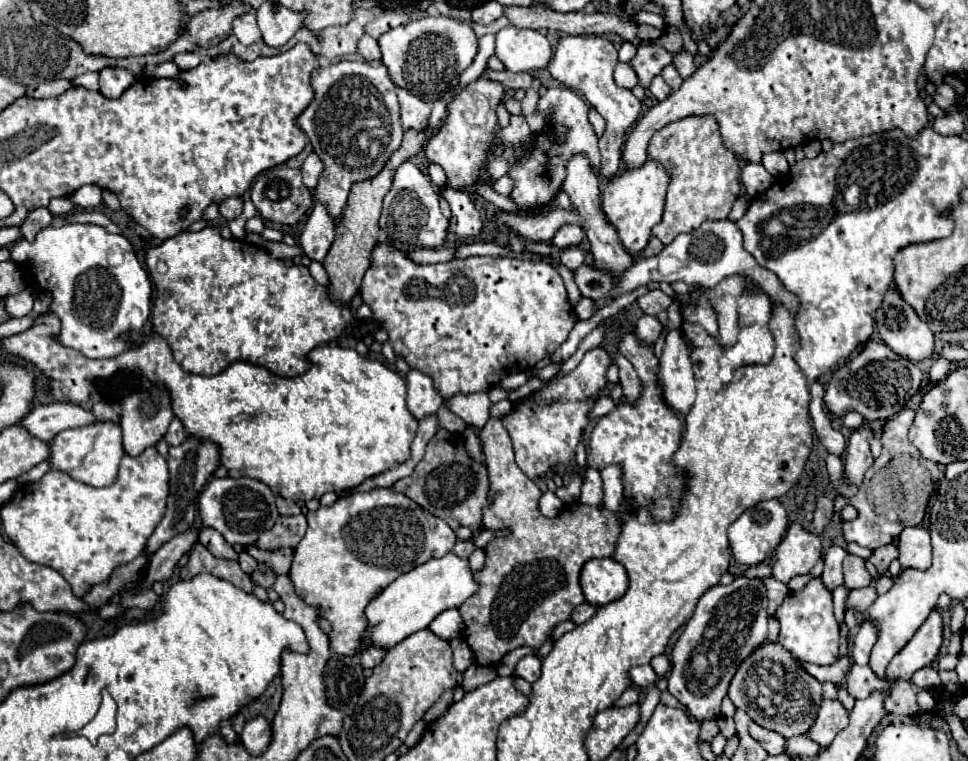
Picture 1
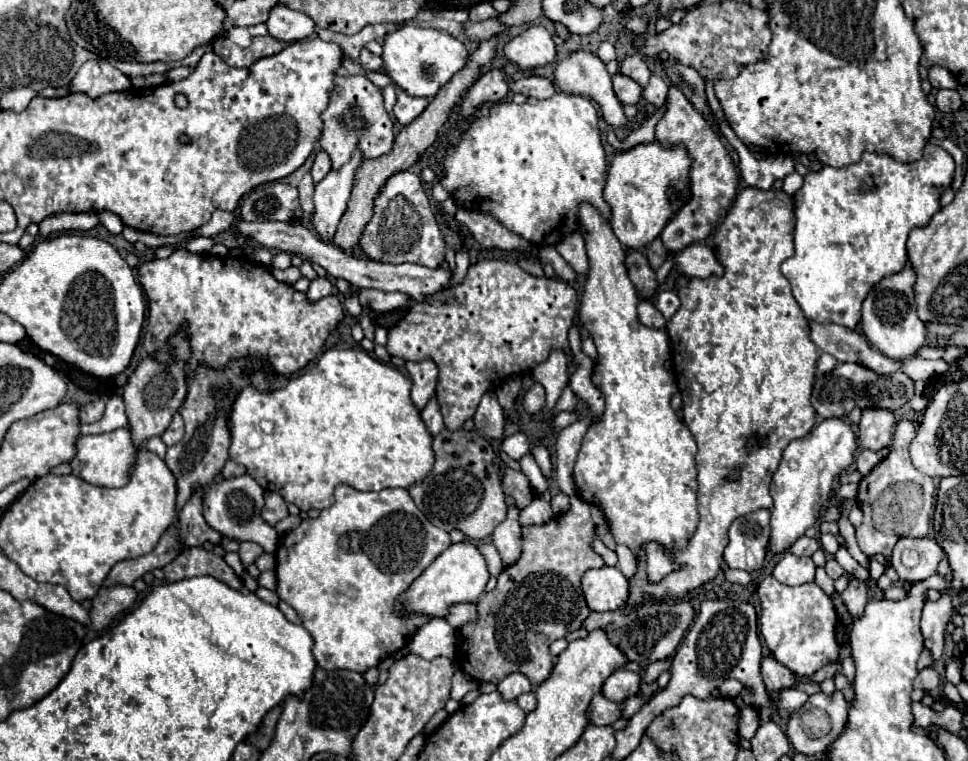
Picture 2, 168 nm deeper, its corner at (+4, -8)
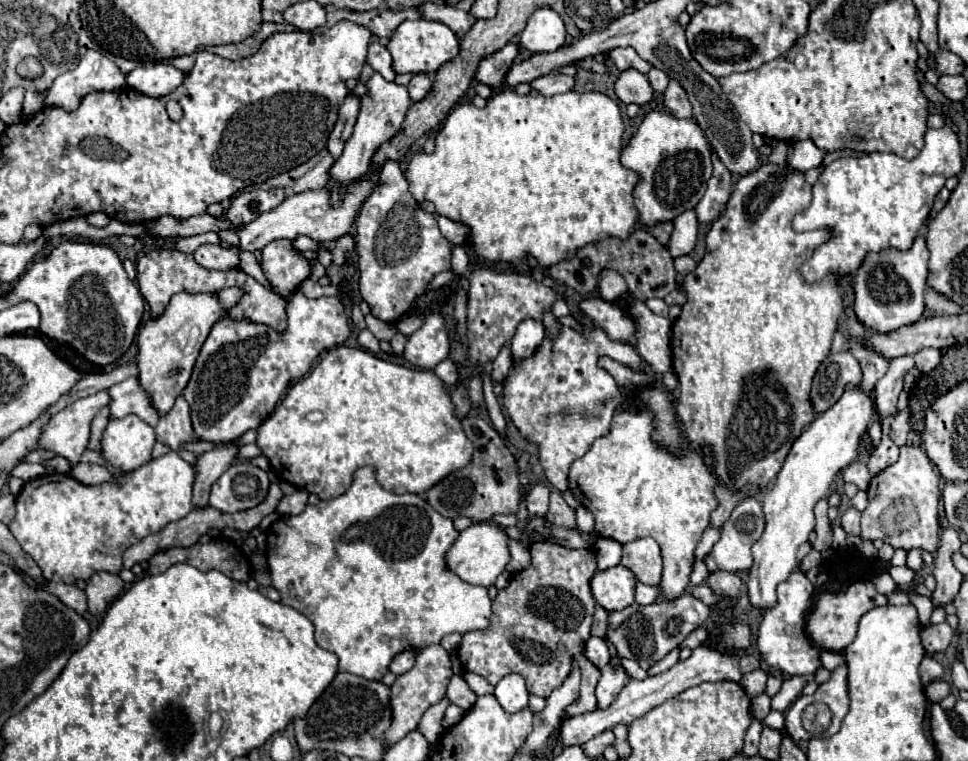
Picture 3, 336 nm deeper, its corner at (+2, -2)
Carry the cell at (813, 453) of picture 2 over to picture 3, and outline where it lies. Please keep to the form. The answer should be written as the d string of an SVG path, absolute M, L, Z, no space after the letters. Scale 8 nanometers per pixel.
M846 388L842 398L824 414L818 414L814 422L808 424L794 440L782 470L778 472L770 490L764 492L762 506L766 514L766 528L760 540L752 546L754 564L748 580L750 602L760 610L774 604L776 586L786 580L790 572L794 572L798 562L796 550L814 530L814 506L818 500L828 498L830 484L834 482L836 474L856 460L862 434L866 432L872 414L872 396L864 394L860 388Z

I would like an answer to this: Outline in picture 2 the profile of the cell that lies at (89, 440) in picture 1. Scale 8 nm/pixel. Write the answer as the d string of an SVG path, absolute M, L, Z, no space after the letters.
M118 428L118 430L106 432L106 434L94 434L94 436L80 436L76 448L78 448L78 452L70 462L74 476L78 476L90 484L106 486L106 488L120 488L120 486L128 484L130 470L132 470L132 464L136 462L136 454L138 454L138 446L134 446L134 442L132 442L130 428Z

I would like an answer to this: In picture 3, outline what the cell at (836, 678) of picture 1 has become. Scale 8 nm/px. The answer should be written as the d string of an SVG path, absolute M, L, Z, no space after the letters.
M762 692L762 694L758 694L758 696L752 698L750 712L752 712L752 718L754 718L754 720L760 720L760 722L762 722L762 720L766 718L766 714L770 712L770 710L768 710L768 694L766 694L766 692Z

